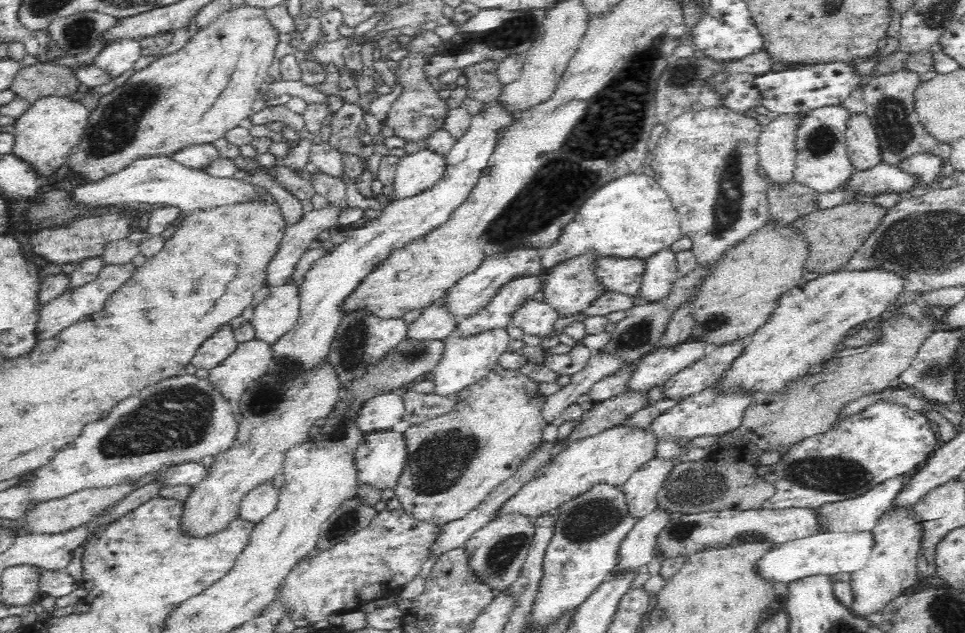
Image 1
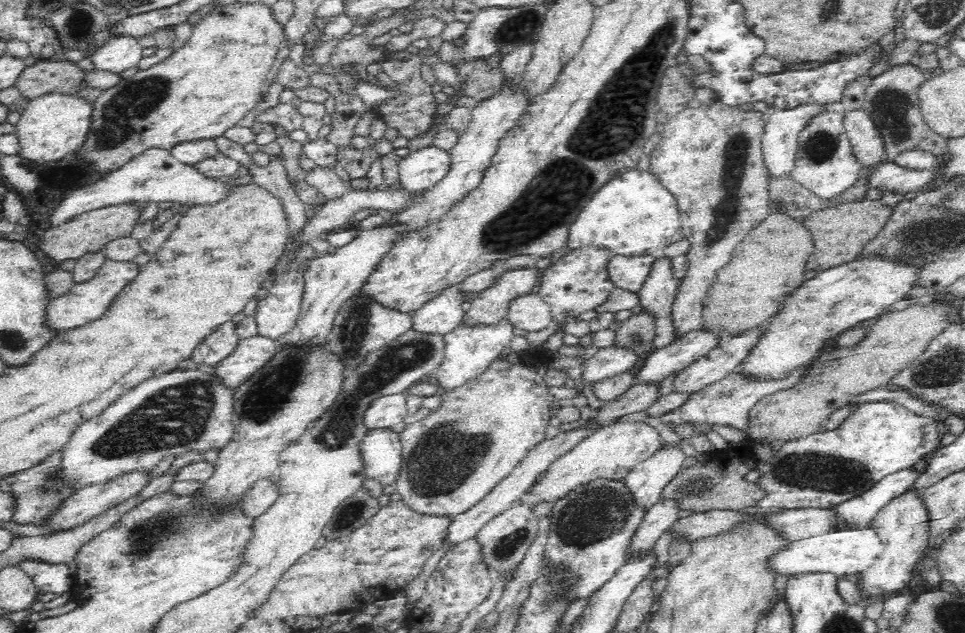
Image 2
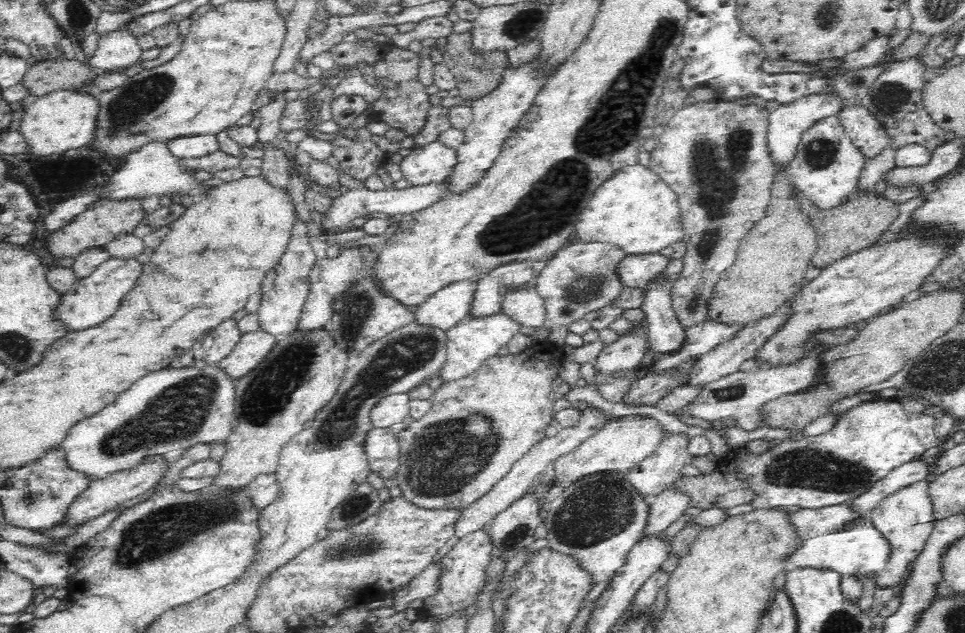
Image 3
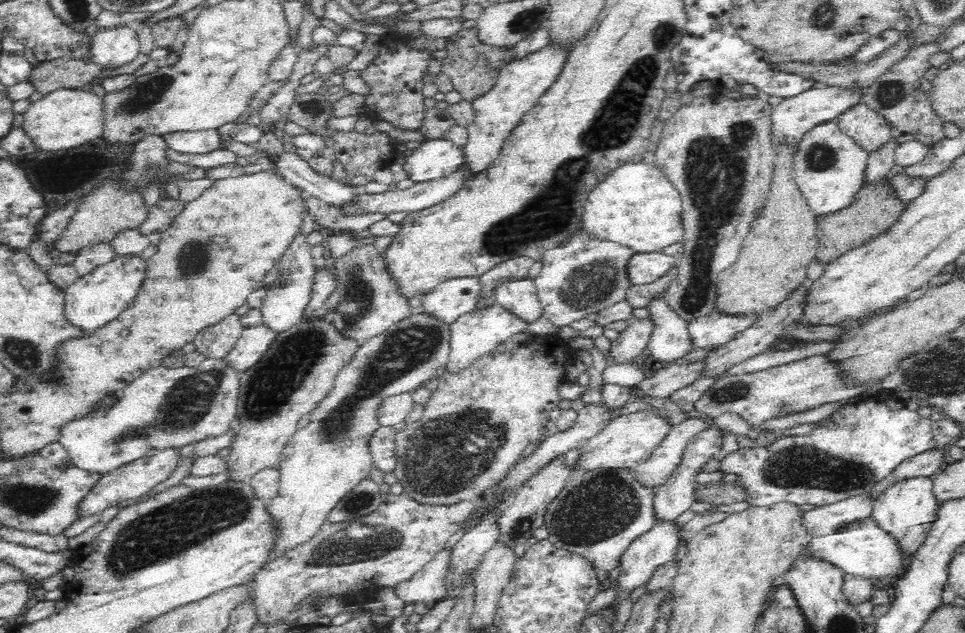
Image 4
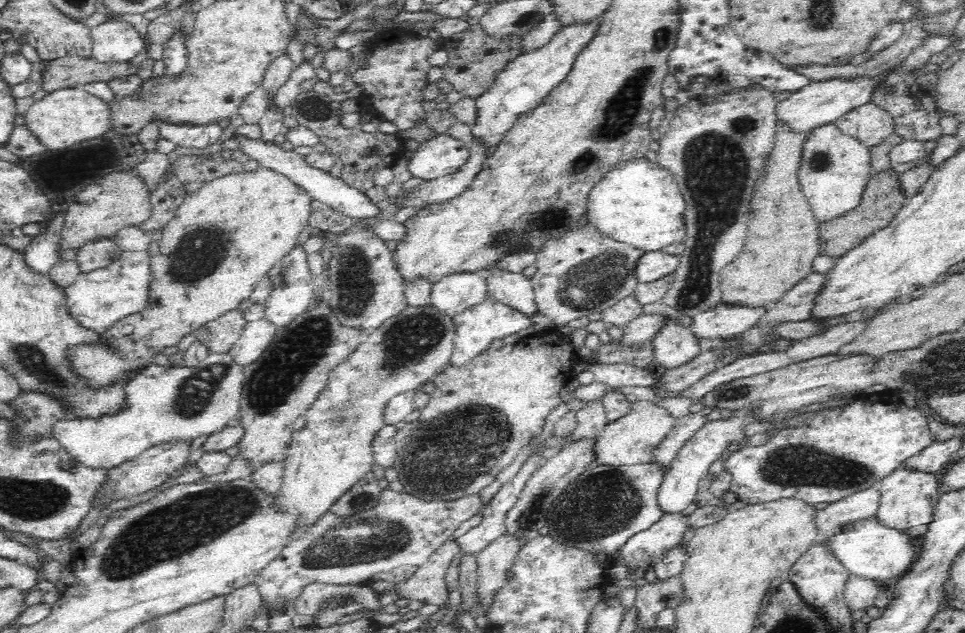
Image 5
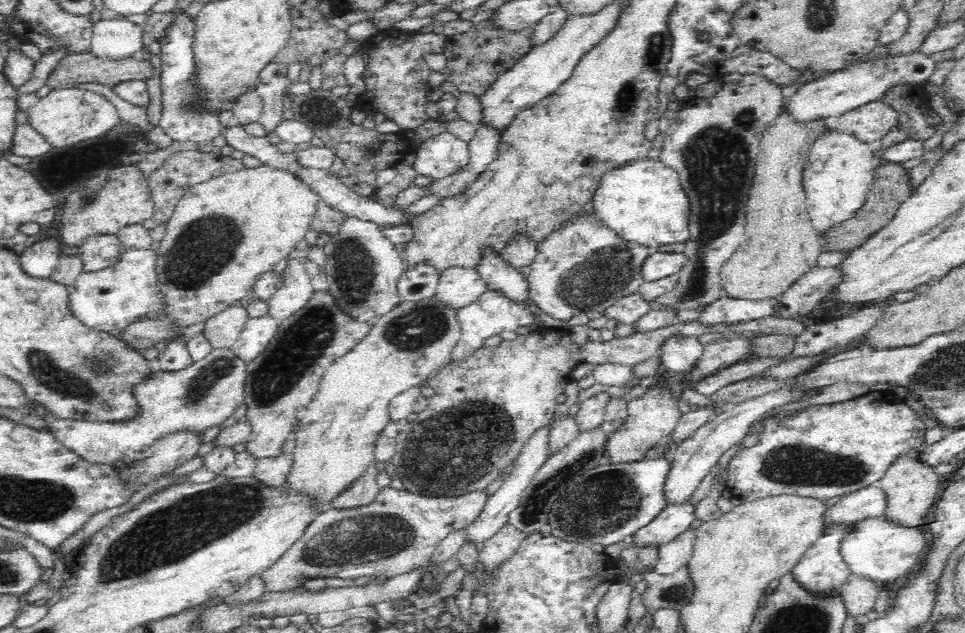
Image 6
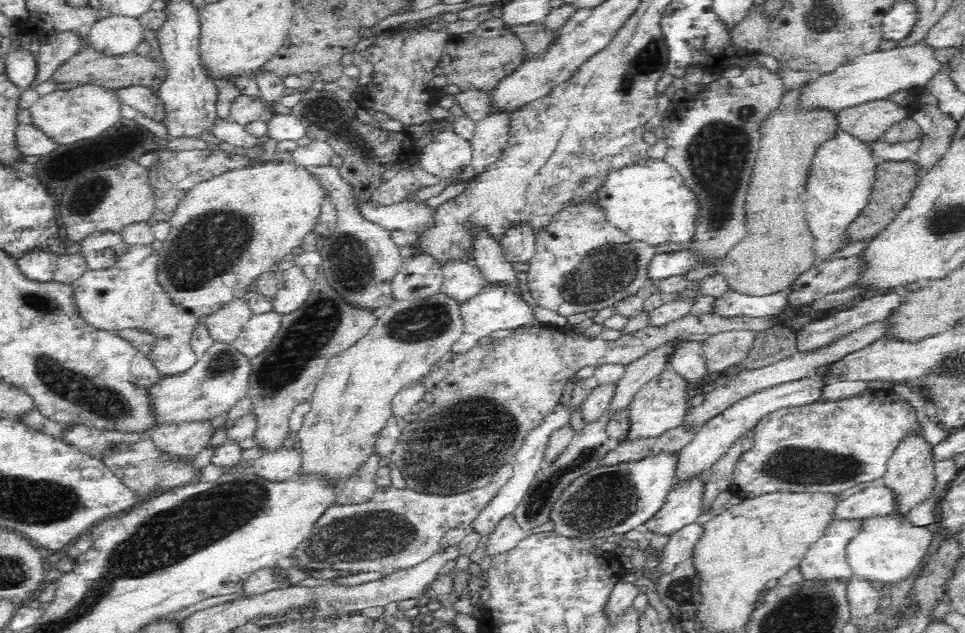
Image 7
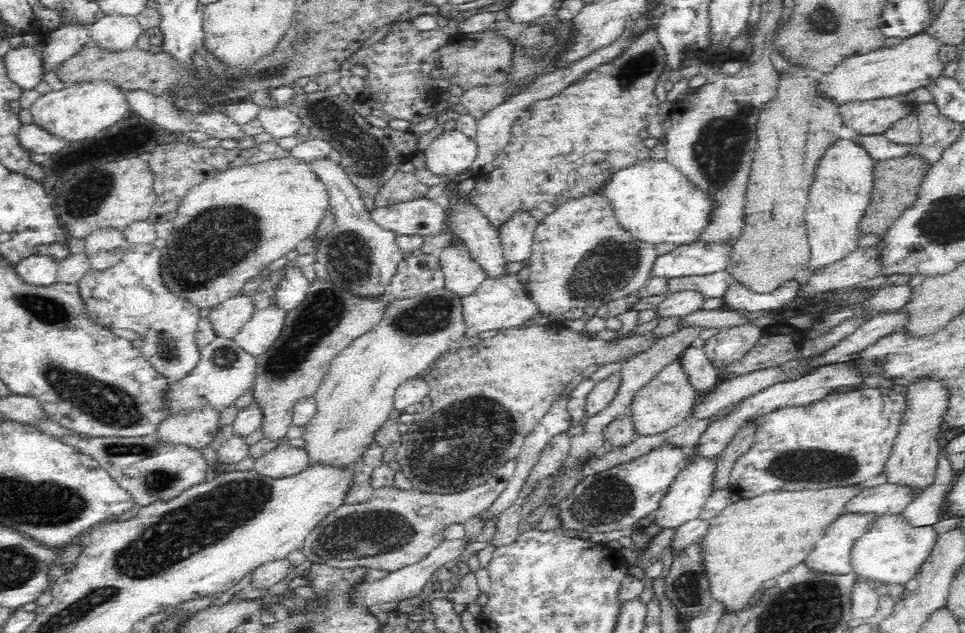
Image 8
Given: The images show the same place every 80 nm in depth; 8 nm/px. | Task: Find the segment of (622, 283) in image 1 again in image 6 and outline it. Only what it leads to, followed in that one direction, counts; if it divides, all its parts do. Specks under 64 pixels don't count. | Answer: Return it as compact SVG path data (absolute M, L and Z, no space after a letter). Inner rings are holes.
M656 250L646 258L646 262L642 266L644 280L652 282L668 278L672 274L679 274L686 262L688 262L688 257L683 252L666 253Z

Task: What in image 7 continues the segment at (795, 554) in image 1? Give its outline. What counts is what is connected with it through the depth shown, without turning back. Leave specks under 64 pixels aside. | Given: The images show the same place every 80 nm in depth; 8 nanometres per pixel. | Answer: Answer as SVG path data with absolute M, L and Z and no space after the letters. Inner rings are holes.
M906 515L870 517L864 519L862 532L846 546L847 561L853 575L866 581L885 582L887 589L906 580L920 568L932 540L933 527L914 526Z

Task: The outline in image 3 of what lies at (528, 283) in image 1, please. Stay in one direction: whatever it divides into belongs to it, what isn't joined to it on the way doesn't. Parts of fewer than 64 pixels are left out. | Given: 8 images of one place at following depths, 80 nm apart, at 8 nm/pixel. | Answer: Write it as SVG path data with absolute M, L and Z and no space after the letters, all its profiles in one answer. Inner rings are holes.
M510 261L476 279L477 291L470 316L490 316L502 310L502 294L510 288L520 288L534 280L533 261Z

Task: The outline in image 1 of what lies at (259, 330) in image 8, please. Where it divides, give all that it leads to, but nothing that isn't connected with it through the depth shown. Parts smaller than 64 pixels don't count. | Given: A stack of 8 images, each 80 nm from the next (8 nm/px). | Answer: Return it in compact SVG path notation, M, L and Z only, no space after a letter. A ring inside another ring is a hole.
M256 338L240 342L231 356L209 370L208 379L237 408L237 400L244 389L249 387L252 381L266 374L274 360L272 343Z

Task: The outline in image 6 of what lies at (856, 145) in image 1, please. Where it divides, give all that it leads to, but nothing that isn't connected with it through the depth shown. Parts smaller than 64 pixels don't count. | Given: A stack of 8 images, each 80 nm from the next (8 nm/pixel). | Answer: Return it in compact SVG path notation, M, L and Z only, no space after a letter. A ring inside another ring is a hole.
M880 100L843 112L834 118L832 127L875 146L891 128L898 125L899 118L900 113L892 105Z

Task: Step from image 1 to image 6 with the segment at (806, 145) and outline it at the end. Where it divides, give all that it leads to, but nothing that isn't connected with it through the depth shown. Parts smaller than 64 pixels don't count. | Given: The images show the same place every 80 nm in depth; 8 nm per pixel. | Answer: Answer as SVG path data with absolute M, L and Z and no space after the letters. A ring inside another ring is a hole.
M833 127L812 144L803 182L808 216L820 238L852 218L864 206L872 188L876 167L874 145L862 142L851 134L838 132Z

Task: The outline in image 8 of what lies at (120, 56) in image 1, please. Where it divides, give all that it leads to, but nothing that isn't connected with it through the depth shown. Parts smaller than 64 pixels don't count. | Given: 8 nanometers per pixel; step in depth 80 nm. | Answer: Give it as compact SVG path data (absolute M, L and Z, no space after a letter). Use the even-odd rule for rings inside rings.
M107 14L99 15L90 25L90 32L93 44L117 51L136 48L143 28L135 16Z

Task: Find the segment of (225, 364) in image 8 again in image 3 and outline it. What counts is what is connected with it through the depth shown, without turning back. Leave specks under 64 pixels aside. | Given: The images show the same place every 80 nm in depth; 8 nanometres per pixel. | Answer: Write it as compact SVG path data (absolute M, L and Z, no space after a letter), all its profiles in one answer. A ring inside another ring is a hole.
M210 363L202 368L164 368L164 370L156 370L156 372L150 372L146 374L144 378L136 380L124 394L118 396L116 402L112 402L110 406L106 406L104 410L100 410L98 414L90 416L90 418L84 418L80 422L76 422L74 426L68 428L64 440L62 440L61 445L66 449L66 459L68 459L68 465L74 470L78 470L82 473L86 473L92 477L92 480L106 478L112 472L118 472L119 470L130 468L139 464L140 461L152 457L155 454L169 454L176 455L179 450L186 450L191 446L198 443L220 443L227 440L233 434L233 428L235 425L236 418L235 414L235 388L237 386L237 379L232 377L224 368L220 367L219 363Z

